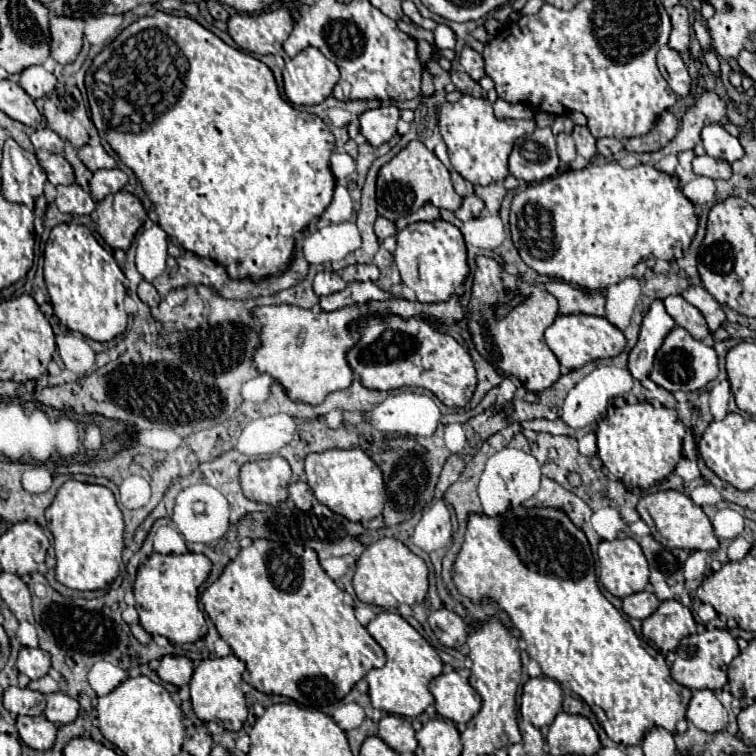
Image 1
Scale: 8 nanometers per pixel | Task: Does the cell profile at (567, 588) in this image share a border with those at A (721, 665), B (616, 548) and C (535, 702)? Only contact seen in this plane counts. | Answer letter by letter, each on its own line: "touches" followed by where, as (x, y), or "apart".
A: touches (677, 681)
B: touches (597, 573)
C: touches (554, 680)

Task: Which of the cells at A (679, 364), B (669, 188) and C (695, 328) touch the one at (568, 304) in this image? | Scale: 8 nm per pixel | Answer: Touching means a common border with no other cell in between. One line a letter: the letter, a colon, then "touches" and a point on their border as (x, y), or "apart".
A: apart
B: touches (577, 285)
C: apart

